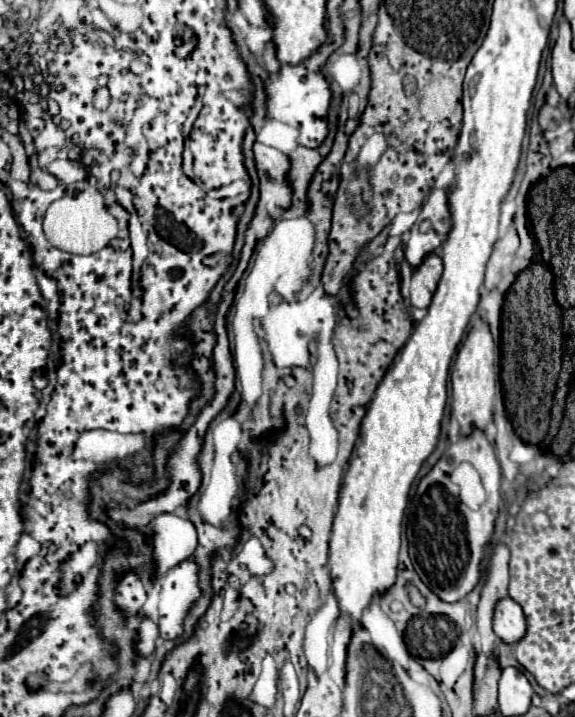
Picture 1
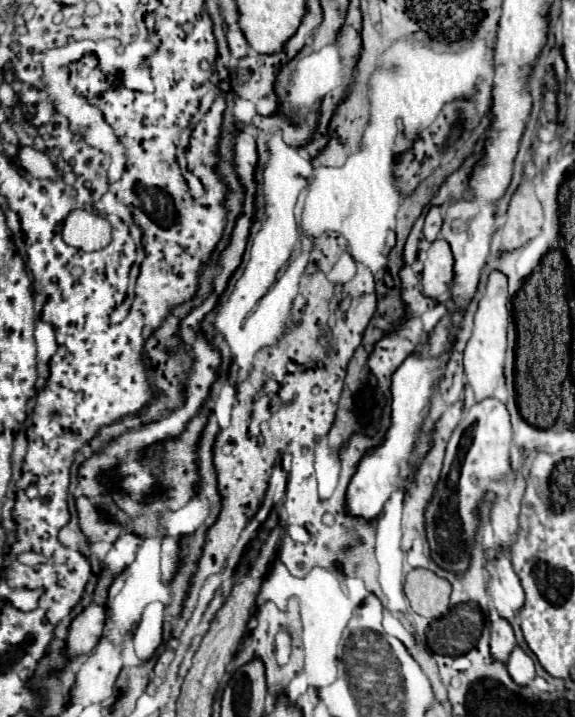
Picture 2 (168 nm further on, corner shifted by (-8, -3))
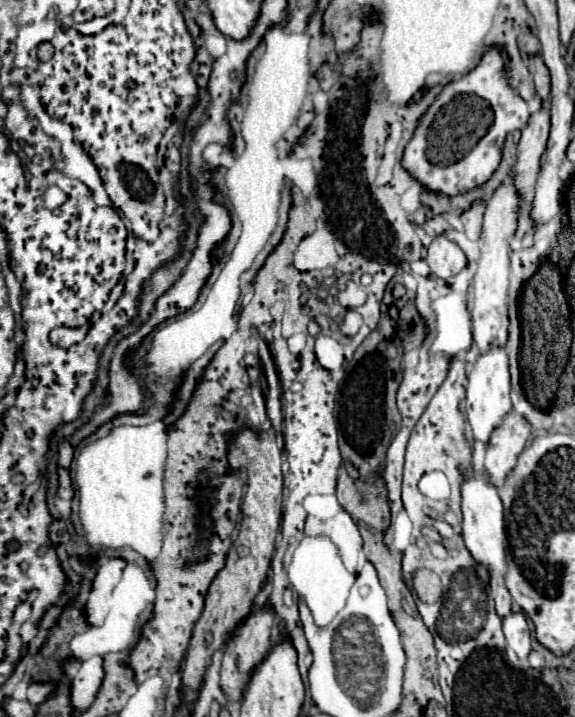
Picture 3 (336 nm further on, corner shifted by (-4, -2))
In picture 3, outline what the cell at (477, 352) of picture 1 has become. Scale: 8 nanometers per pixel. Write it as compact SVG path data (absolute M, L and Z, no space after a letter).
M513 177L501 183L491 199L487 201L483 231L481 231L481 247L477 257L477 271L473 277L473 339L481 353L485 353L491 345L503 345L507 341L507 289L509 289L509 245L517 231L517 217L521 215L521 193L513 183Z

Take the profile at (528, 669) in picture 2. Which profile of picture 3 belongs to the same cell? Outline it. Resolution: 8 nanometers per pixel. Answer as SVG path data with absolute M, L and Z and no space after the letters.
M511 611L503 617L503 633L507 637L507 645L515 653L521 653L521 657L527 657L527 653L531 651L531 631L527 625L527 617L521 611Z

